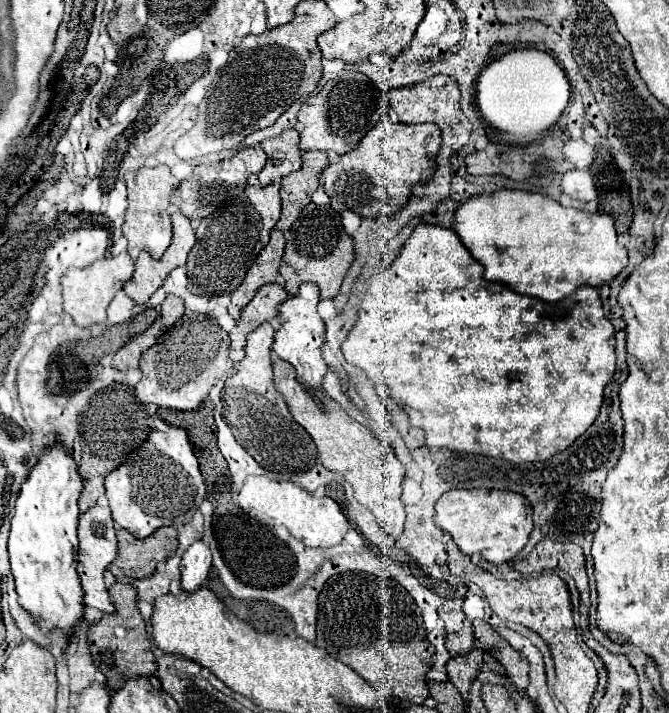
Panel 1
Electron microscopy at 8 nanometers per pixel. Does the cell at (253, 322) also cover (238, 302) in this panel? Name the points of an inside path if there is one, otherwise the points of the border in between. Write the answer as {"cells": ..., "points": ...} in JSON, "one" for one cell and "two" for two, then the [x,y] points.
{"cells":"two","points":[[241,311],[250,303],[250,300],[254,298],[256,292],[262,286],[279,281]]}

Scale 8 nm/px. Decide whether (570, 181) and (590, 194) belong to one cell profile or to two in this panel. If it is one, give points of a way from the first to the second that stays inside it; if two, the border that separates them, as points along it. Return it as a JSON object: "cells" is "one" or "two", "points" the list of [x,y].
{"cells":"one","points":[[579,184]]}

